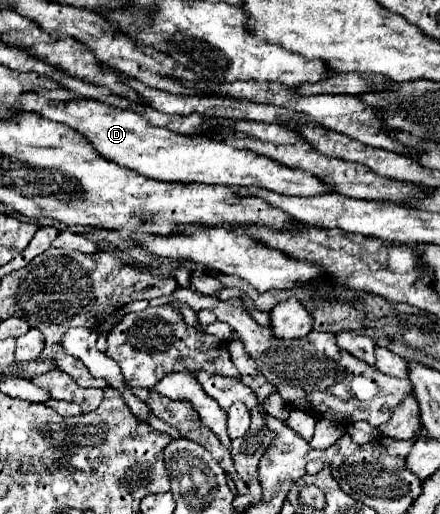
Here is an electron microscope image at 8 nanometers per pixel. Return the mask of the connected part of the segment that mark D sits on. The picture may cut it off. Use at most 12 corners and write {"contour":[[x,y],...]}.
{"contour":[[101,101],[25,111],[61,121],[149,179],[315,197],[309,171],[151,125]]}

